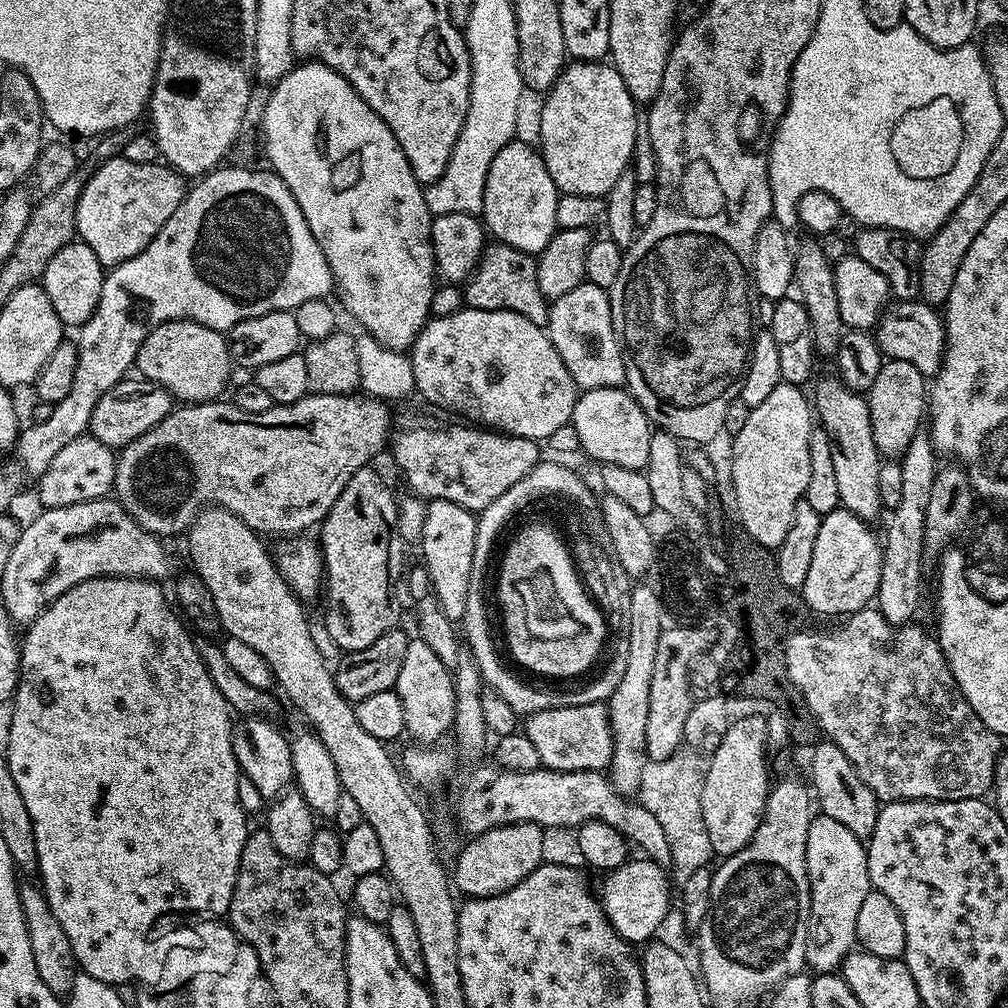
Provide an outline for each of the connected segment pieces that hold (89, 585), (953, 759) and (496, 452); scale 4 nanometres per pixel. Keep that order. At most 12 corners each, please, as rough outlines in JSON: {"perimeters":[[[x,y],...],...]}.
{"perimeters":[[[157,581],[23,633],[6,757],[77,965],[227,913],[234,720]],[[875,606],[786,666],[881,802],[978,800],[1002,738]],[[408,424],[390,452],[421,501],[479,514],[541,445],[487,427]]]}

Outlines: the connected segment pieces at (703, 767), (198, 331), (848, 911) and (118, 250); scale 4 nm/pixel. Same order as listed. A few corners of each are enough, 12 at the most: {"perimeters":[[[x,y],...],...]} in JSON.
{"perimeters":[[[722,697],[697,699],[668,759],[636,793],[655,812],[680,882],[714,856],[702,793],[725,736]],[[167,320],[134,368],[177,401],[215,401],[234,361],[225,333]],[[823,814],[806,834],[806,964],[836,972],[873,891],[868,849]],[[119,154],[93,167],[75,235],[111,270],[150,246],[185,177]]]}

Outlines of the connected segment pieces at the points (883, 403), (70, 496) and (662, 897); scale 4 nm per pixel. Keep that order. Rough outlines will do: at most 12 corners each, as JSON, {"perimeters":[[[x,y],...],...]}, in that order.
{"perimeters":[[[885,359],[866,391],[881,457],[921,435],[930,404],[911,362]],[[90,434],[38,477],[44,508],[103,500],[117,453]],[[629,859],[598,896],[633,946],[659,933],[674,900],[665,865]]]}

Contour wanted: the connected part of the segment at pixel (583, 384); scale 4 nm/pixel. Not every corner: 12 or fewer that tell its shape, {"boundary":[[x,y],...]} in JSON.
{"boundary":[[607,291],[551,301],[547,336],[577,389],[618,388]]}

